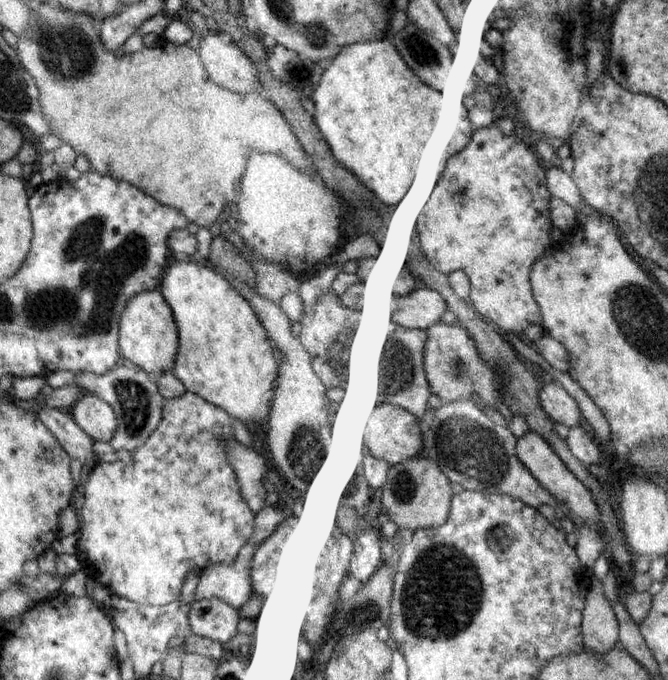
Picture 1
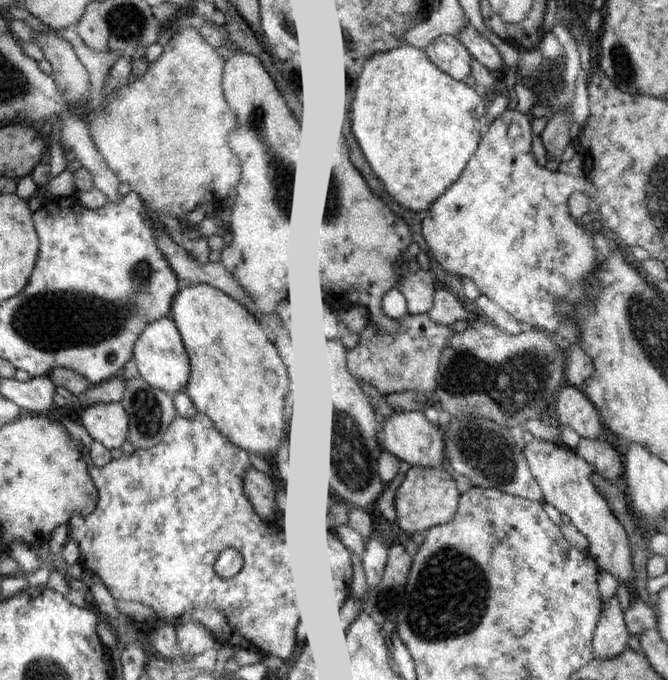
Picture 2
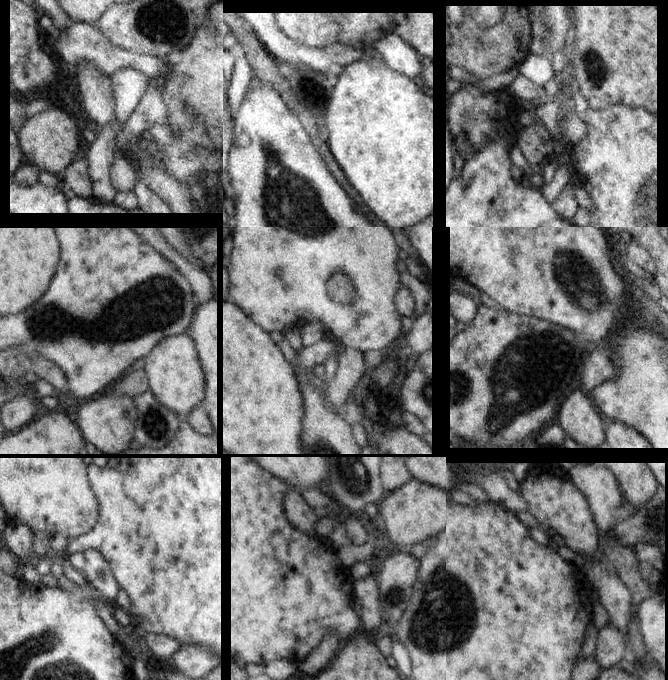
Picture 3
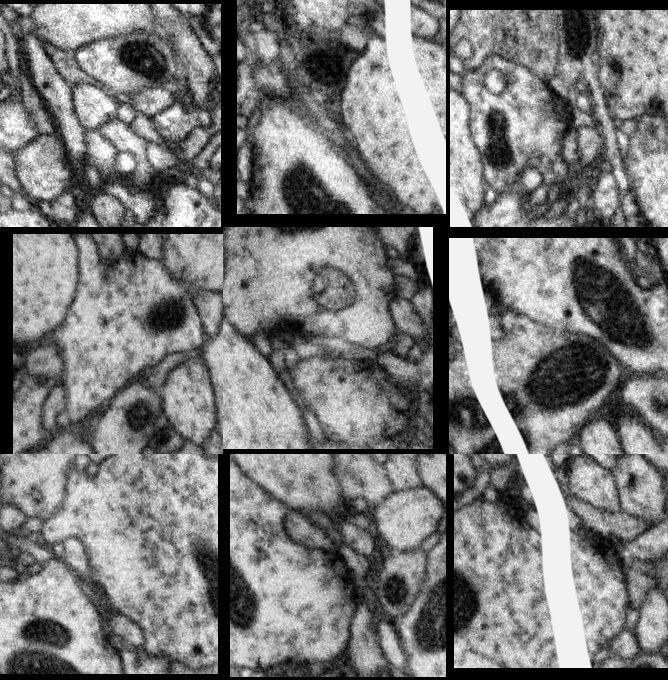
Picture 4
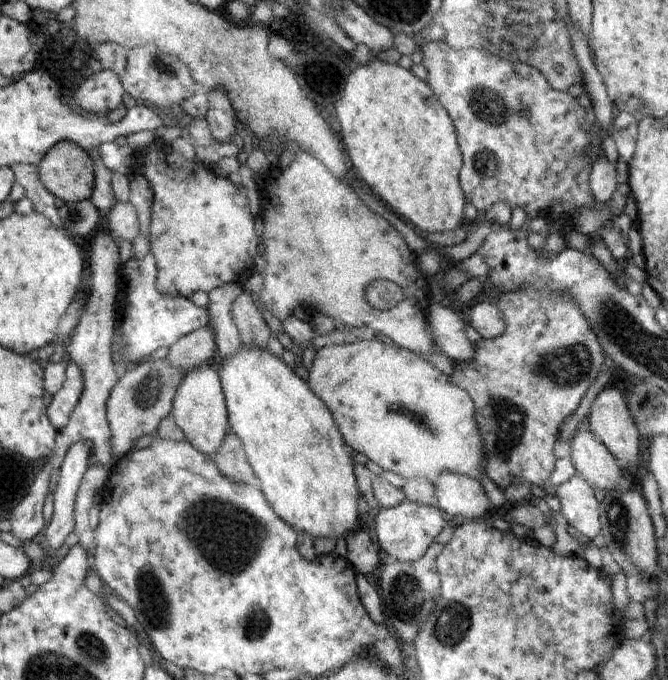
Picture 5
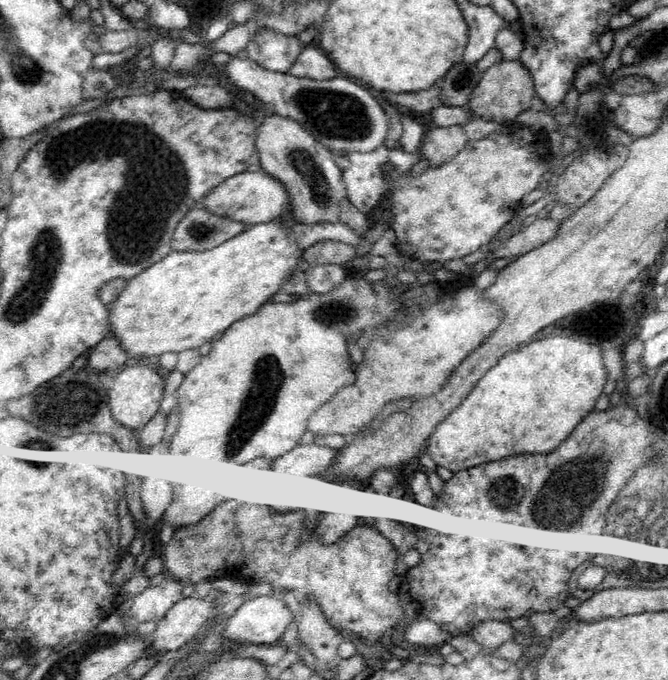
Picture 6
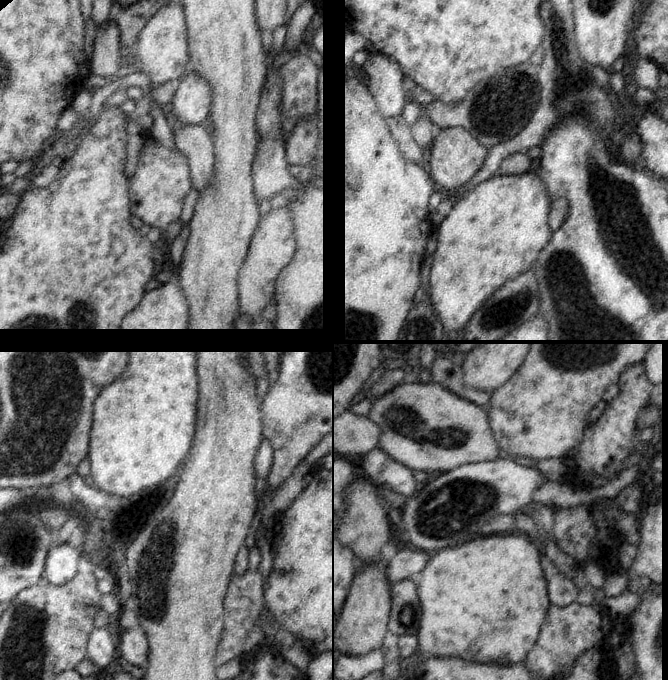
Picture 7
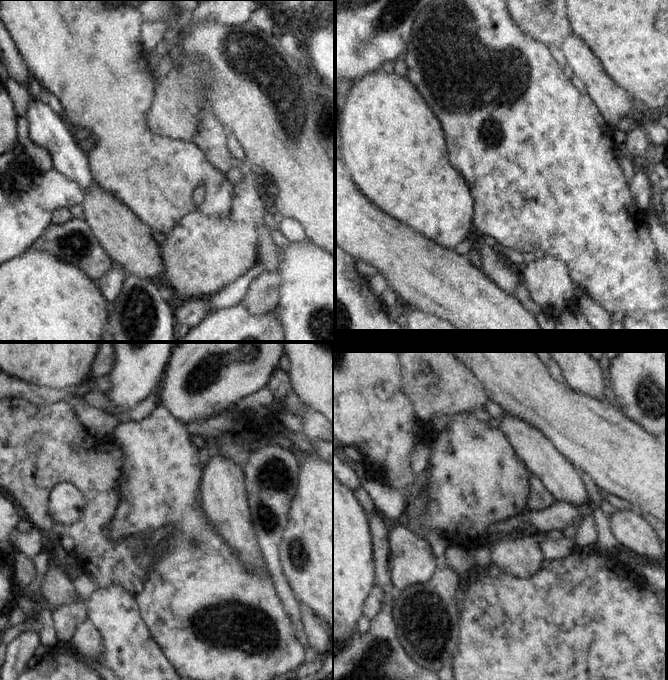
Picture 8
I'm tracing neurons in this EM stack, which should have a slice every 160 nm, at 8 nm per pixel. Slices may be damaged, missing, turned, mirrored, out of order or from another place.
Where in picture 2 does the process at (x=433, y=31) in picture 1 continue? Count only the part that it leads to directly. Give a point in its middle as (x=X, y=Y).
(x=449, y=18)

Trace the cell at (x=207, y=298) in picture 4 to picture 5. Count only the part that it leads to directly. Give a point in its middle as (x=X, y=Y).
(x=228, y=341)

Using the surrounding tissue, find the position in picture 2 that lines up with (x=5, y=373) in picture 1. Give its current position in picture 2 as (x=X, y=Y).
(x=16, y=379)

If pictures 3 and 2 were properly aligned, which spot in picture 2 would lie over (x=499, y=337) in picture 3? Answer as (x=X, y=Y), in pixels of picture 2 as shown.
(x=507, y=343)

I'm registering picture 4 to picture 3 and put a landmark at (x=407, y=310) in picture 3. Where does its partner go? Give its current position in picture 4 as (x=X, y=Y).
(x=393, y=309)

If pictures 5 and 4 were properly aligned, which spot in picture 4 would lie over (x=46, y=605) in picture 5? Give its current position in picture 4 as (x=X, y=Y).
(x=27, y=602)

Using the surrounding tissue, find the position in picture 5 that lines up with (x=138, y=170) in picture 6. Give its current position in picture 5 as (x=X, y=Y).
(x=185, y=544)

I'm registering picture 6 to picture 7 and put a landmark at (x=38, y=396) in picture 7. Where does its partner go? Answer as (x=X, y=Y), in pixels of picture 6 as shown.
(x=587, y=487)

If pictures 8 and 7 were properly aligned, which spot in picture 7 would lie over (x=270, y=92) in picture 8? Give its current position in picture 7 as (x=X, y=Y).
(x=175, y=553)

